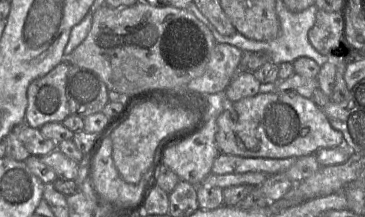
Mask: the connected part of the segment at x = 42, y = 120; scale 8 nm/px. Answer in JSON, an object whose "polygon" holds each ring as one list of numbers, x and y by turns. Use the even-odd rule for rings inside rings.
{"polygon":[[63,61,30,83,24,124,39,129,47,123,62,123,70,115,66,96,69,68,70,65]]}

